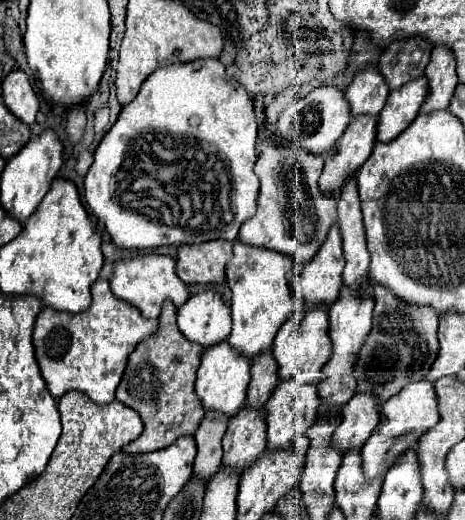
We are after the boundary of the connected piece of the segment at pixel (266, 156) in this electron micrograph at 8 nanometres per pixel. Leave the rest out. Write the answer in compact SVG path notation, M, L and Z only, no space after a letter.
M263 129L263 147L255 163L255 175L261 179L257 213L241 225L239 241L251 247L265 247L283 255L291 255L303 265L309 263L323 245L331 225L337 221L337 201L319 193L319 175L323 157L305 153L301 147L277 147L271 131Z

